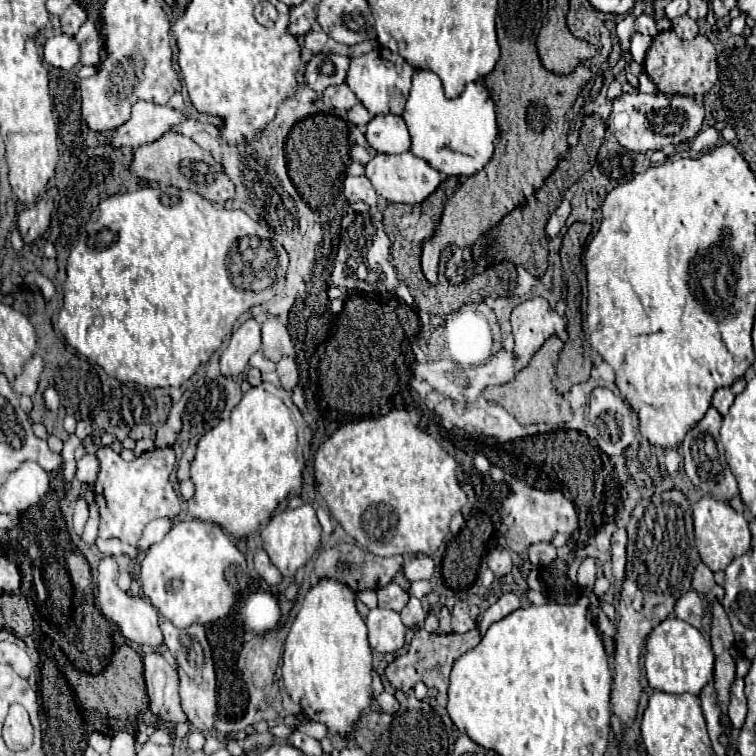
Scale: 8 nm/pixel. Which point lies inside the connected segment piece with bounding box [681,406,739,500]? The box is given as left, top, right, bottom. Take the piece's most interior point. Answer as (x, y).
(705, 465)

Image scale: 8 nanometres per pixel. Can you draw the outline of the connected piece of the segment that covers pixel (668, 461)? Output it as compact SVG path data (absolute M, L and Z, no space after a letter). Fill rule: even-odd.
M668 448L665 452L665 467L669 474L676 472L682 461L682 458L678 454L676 448Z

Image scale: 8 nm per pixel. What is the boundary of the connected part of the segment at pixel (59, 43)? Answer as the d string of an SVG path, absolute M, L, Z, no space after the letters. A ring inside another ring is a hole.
M57 34L47 40L47 44L43 48L43 56L45 56L45 62L49 62L51 66L71 70L73 66L79 64L81 50L79 50L75 38L67 36L67 34Z

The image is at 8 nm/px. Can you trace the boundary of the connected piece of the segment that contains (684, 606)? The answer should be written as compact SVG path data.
M695 590L685 592L677 602L675 602L675 616L689 622L691 626L699 628L701 626L701 618L705 614L703 602L699 598L699 594Z

